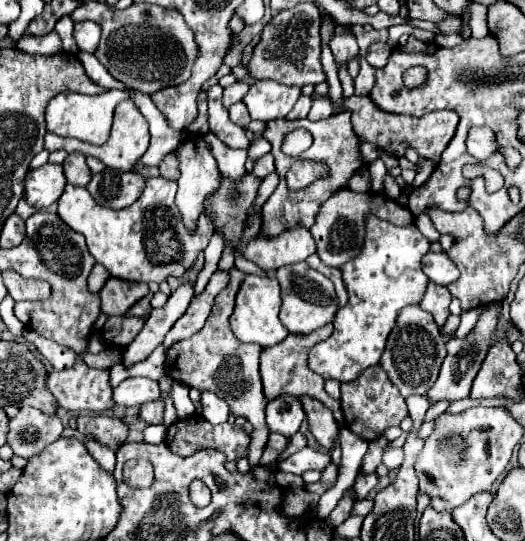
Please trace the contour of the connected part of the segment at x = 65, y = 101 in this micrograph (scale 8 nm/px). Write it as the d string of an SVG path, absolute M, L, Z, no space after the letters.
M112 89L102 95L78 95L78 93L60 93L46 107L46 125L48 131L60 137L74 137L84 143L104 145L110 137L112 113L116 105L130 97L128 89Z

